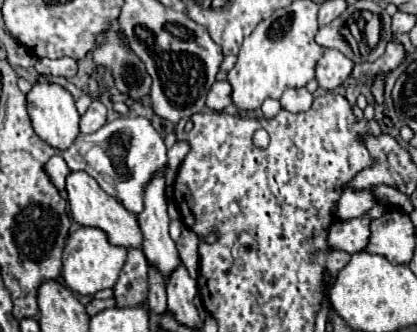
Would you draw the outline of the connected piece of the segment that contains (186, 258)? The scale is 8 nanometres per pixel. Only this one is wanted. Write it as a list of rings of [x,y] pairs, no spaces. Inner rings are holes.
[[[182,227],[182,237],[180,237],[180,259],[186,265],[188,273],[192,279],[198,277],[198,243],[200,239],[186,227]]]

